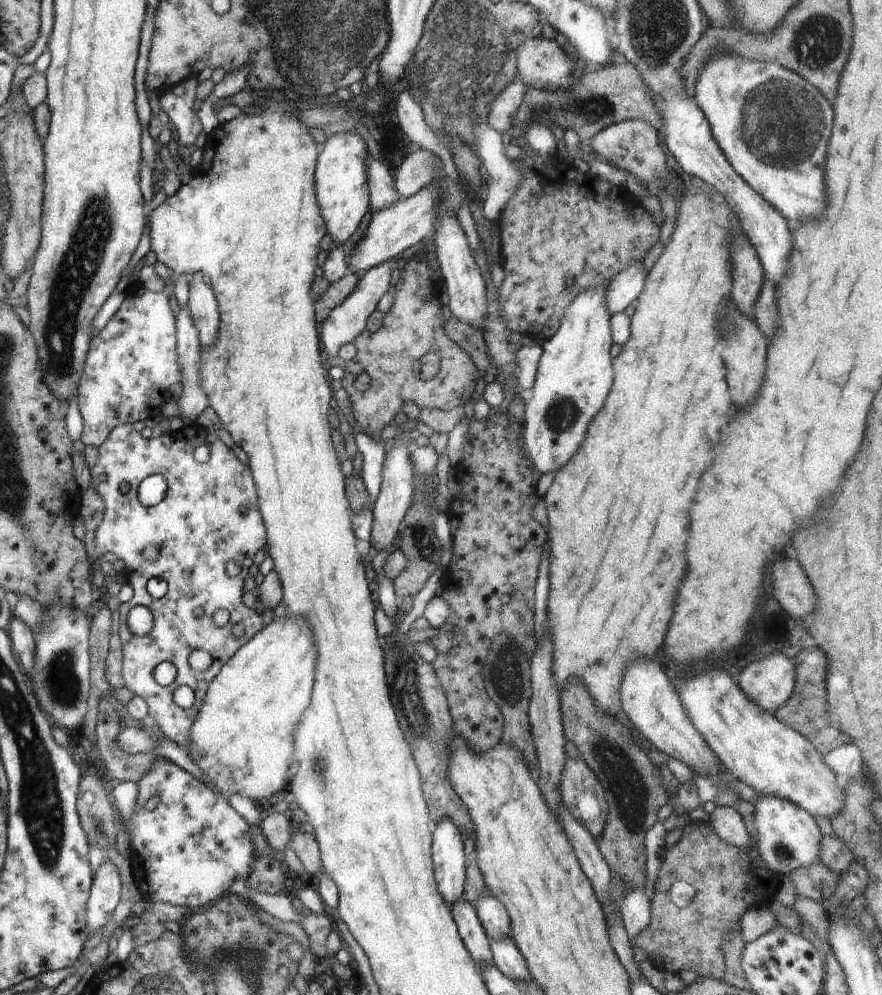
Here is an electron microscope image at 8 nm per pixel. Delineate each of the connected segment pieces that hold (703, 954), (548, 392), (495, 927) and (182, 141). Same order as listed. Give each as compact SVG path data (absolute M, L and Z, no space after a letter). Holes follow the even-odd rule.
M694 822L686 826L682 840L676 842L666 854L666 860L655 880L654 898L651 901L651 921L648 928L631 942L648 954L658 969L680 975L690 970L700 977L722 979L725 973L725 956L722 952L723 937L740 926L744 913L764 900L760 894L760 880L766 884L763 858L755 850L753 839L745 847L725 843L712 825ZM678 880L685 880L695 890L689 906L678 907L670 900L670 888Z
M595 287L576 295L566 307L561 325L541 347L543 353L529 395L525 398L525 417L522 422L523 446L533 468L541 474L561 469L580 450L587 428L596 413L605 406L605 400L613 385L613 359L610 357L611 337L610 315L606 310L607 287Z
M488 890L475 902L474 907L489 940L511 938L511 920L507 910Z
M192 76L192 78L182 82L186 89L183 96L175 96L170 91L159 96L161 110L164 110L172 128L178 132L175 144L194 148L196 138L203 131L200 117L194 109L196 87L201 78Z

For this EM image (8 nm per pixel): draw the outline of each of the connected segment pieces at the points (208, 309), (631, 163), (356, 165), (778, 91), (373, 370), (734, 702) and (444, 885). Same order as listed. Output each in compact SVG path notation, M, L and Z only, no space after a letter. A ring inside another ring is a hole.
M200 271L189 276L189 301L187 304L202 349L212 347L213 343L217 342L220 326L217 298L213 290L202 280L203 276Z
M643 120L620 121L602 129L592 137L592 148L595 157L618 169L632 172L640 181L649 184L649 187L655 187L671 171L666 154L660 146L657 130Z
M340 133L327 137L320 147L317 163L315 166L315 195L320 214L325 222L327 233L332 237L332 245L344 245L364 218L364 214L370 211L369 190L367 187L366 159L370 154L366 144L359 135L354 133Z
M717 53L700 68L693 99L710 123L714 140L736 174L786 219L791 231L798 229L806 218L822 212L826 204L824 162L834 114L828 100L814 86L778 63L751 61Z
M415 257L410 261L403 261L399 268L401 277L395 286L394 302L390 310L382 316L382 322L376 332L362 332L353 340L352 344L356 347L356 354L343 367L345 374L343 380L346 383L344 390L346 390L352 404L351 421L358 430L374 439L378 439L386 427L396 427L394 416L396 416L396 413L402 412L402 408L407 403L414 403L421 410L424 410L424 408L450 410L469 401L477 381L476 365L468 354L455 342L452 342L446 334L446 324L441 311L441 300L437 293L431 294L430 292L432 288L429 285L430 282L437 284L437 290L440 283L438 278L434 276L434 270L428 266L427 262ZM430 351L439 353L441 363L436 376L429 381L424 381L416 376L412 368L414 368L416 360L420 360L424 354ZM359 374L368 374L370 387L367 390L360 391L351 385Z
M712 669L707 674L694 676L693 678L685 678L684 676L680 679L679 676L677 676L675 686L677 686L677 693L688 713L689 720L692 721L692 724L701 732L701 736L704 737L704 740L708 743L708 746L713 752L717 754L720 762L727 768L733 779L744 782L746 786L753 788L759 796L767 795L768 797L778 797L779 799L789 800L800 808L807 810L808 814L811 814L813 817L822 816L822 818L833 819L840 811L843 812L845 790L838 776L831 768L826 766L826 763L823 761L823 755L814 748L814 745L807 738L804 738L799 732L792 730L789 726L780 722L775 715L763 711L754 701L751 701L748 695L744 694L744 691L737 685L735 676L730 677L726 672Z
M450 819L440 820L432 831L434 878L444 902L452 906L465 894L467 866L462 833Z

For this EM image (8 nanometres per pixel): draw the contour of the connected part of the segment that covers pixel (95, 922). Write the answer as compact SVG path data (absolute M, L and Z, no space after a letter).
M105 856L93 874L91 900L87 906L89 936L111 922L111 915L120 902L121 887L118 870L111 857Z

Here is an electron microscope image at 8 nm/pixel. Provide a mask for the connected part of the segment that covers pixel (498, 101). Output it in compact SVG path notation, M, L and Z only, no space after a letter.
M516 78L512 83L506 85L506 88L500 94L497 94L495 101L492 103L488 122L501 135L514 126L513 117L527 88L520 78Z

